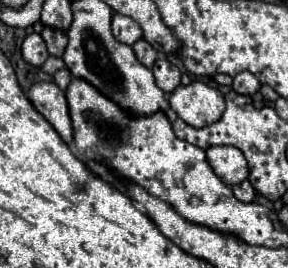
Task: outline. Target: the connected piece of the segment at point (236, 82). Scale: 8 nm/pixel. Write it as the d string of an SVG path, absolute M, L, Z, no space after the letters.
M241 71L239 75L233 77L233 89L241 95L255 95L259 91L259 87L261 87L261 83L249 71Z

